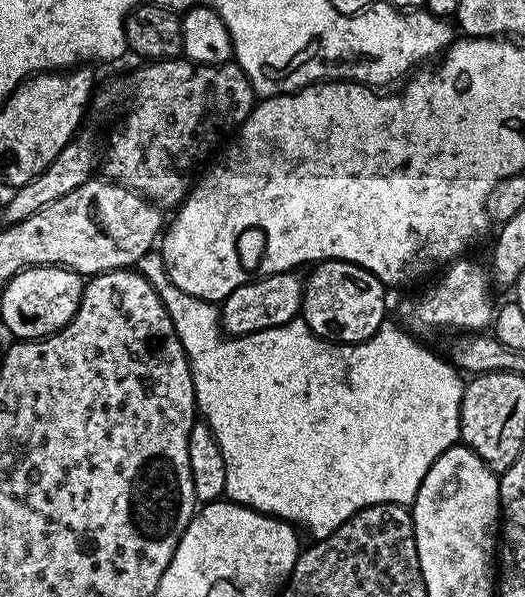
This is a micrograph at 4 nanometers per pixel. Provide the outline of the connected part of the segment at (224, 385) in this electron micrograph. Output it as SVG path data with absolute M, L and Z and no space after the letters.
M151 257L143 258L138 264L141 271L146 272L148 283L156 289L170 320L176 329L176 335L188 353L188 365L192 367L192 379L196 389L196 405L203 421L214 432L216 442L222 448L222 460L226 460L226 488L224 494L240 506L249 506L259 514L271 514L284 522L291 522L297 528L312 530L312 538L319 540L330 536L333 530L350 516L364 510L367 506L396 502L400 506L408 506L416 501L416 493L423 478L430 472L431 466L447 449L460 442L460 405L464 395L465 379L461 371L452 365L447 357L439 358L432 350L423 346L419 337L401 328L395 321L386 320L365 342L327 342L311 330L303 320L287 322L274 328L266 328L262 332L228 336L222 339L220 312L213 303L203 302L200 298L182 300L180 289L172 283L163 265L152 266Z

